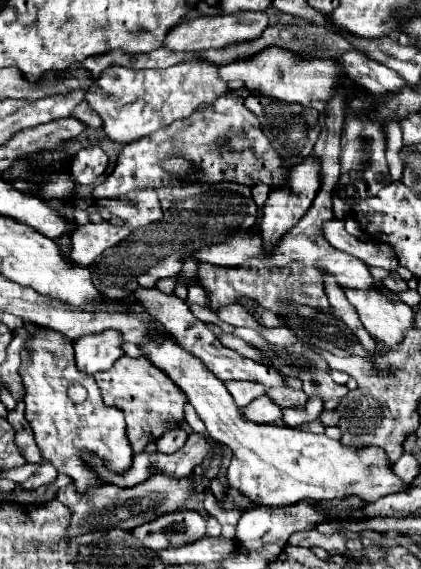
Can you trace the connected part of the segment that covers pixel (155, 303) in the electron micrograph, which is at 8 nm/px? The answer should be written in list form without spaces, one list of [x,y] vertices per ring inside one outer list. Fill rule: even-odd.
[[[138,287],[134,289],[132,293],[134,299],[138,299],[138,303],[144,303],[146,311],[160,321],[162,327],[166,327],[166,331],[170,331],[174,335],[174,339],[186,349],[190,351],[192,355],[196,355],[198,359],[202,359],[202,363],[220,379],[220,381],[230,381],[230,379],[246,379],[246,381],[260,381],[262,385],[266,387],[278,387],[278,385],[284,385],[280,375],[268,371],[264,365],[252,361],[252,359],[246,359],[242,355],[238,355],[236,351],[224,347],[218,337],[200,321],[192,315],[192,311],[188,309],[188,305],[178,299],[176,295],[166,295],[158,289],[144,289],[144,287]]]

